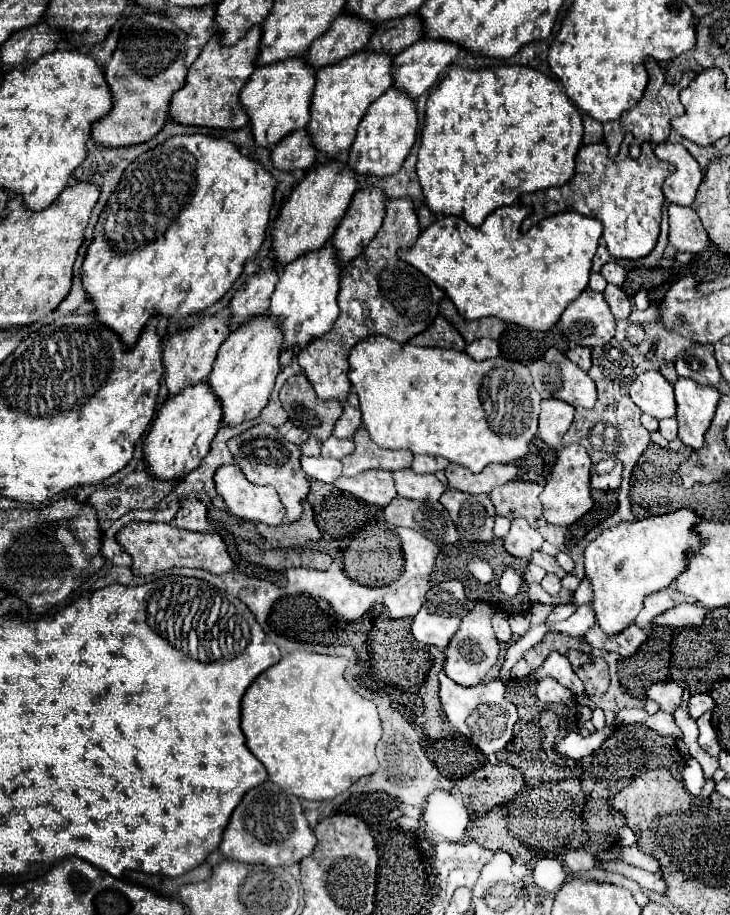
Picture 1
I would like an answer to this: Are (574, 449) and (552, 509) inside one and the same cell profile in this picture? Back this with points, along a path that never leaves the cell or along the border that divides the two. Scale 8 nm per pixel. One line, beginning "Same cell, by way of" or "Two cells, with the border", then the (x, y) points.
Same cell, by way of (564, 459)

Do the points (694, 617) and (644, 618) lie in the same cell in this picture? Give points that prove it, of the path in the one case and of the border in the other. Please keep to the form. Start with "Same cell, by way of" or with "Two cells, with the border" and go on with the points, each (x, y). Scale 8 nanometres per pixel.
Two cells, with the border (651, 628), (652, 619), (655, 616), (661, 615), (663, 612), (683, 603), (696, 603)

